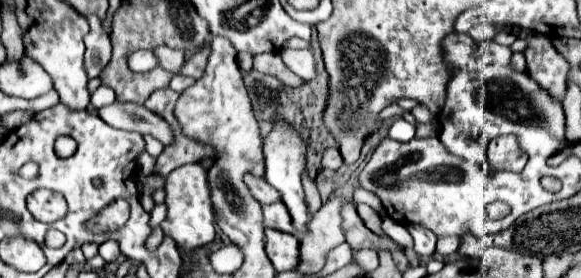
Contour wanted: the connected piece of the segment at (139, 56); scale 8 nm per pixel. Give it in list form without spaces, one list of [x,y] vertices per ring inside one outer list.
[[[133,51],[129,53],[129,69],[131,71],[137,71],[137,73],[145,73],[145,71],[151,71],[153,67],[157,67],[157,59],[153,55],[153,51]]]

